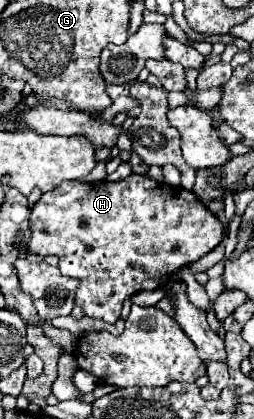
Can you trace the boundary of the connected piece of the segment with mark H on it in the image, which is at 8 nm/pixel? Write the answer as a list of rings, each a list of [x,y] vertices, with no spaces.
[[[131,174],[119,182],[79,182],[65,180],[55,190],[45,192],[31,210],[31,240],[29,254],[47,256],[55,254],[59,258],[61,274],[75,276],[81,280],[77,288],[75,306],[83,308],[85,316],[101,318],[113,324],[121,314],[121,304],[125,298],[141,290],[155,290],[167,282],[175,270],[191,264],[211,252],[225,234],[223,222],[189,190],[159,184],[149,176]]]

